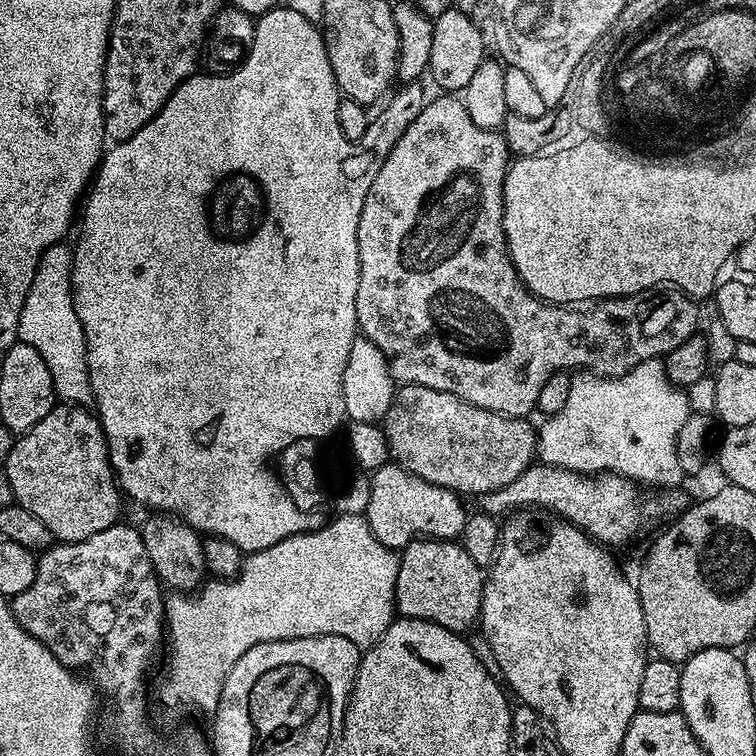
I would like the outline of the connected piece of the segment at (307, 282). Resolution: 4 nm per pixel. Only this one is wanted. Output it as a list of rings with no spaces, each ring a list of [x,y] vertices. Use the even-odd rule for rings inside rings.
[[[277,6],[265,12],[256,20],[256,33],[250,54],[238,68],[231,69],[227,74],[208,74],[203,76],[197,74],[184,80],[174,90],[174,94],[164,103],[162,110],[138,134],[130,138],[113,143],[103,153],[99,169],[91,181],[90,191],[82,204],[82,216],[84,212],[84,225],[80,228],[80,237],[72,248],[72,301],[76,307],[78,318],[82,322],[82,330],[86,334],[86,350],[88,351],[88,373],[90,374],[90,386],[94,397],[94,408],[100,418],[100,424],[104,428],[104,440],[108,444],[108,462],[122,489],[123,495],[140,504],[149,504],[152,510],[160,514],[171,514],[185,520],[191,528],[195,528],[201,534],[208,536],[221,536],[230,538],[234,546],[247,554],[266,550],[266,546],[274,546],[274,542],[282,542],[282,538],[290,538],[299,532],[310,532],[313,528],[319,528],[322,520],[316,512],[303,512],[286,494],[283,484],[280,483],[277,473],[267,468],[268,459],[279,457],[280,451],[299,440],[323,441],[324,436],[332,436],[345,423],[346,402],[344,401],[344,375],[346,374],[346,362],[350,362],[350,346],[358,339],[356,326],[356,295],[358,294],[358,278],[360,277],[360,263],[358,262],[358,218],[362,214],[362,206],[366,202],[366,194],[377,177],[382,163],[389,157],[391,150],[397,144],[399,138],[406,132],[410,123],[418,118],[425,104],[427,95],[424,96],[422,84],[419,81],[407,81],[389,95],[390,100],[384,108],[369,121],[366,132],[358,141],[350,141],[346,134],[342,134],[342,126],[338,126],[338,106],[342,99],[342,93],[338,82],[335,80],[334,71],[331,69],[330,60],[327,57],[327,48],[324,45],[324,33],[313,21],[302,18],[298,10],[290,10],[287,6]]]

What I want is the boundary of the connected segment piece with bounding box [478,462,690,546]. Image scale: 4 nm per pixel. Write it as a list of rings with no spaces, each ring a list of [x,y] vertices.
[[[533,462],[510,486],[494,490],[479,497],[478,508],[497,518],[517,510],[543,510],[569,520],[575,528],[580,528],[587,536],[605,546],[624,544],[632,540],[651,520],[663,516],[675,518],[689,507],[690,499],[679,487],[657,491],[657,496],[639,496],[633,485],[617,472],[585,474],[559,468],[553,464]]]

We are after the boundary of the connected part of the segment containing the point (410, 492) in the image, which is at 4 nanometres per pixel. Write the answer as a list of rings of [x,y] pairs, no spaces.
[[[389,462],[371,473],[370,502],[364,511],[364,519],[368,521],[370,530],[378,542],[393,550],[403,550],[411,540],[427,538],[429,540],[455,540],[459,541],[464,535],[464,527],[468,521],[469,509],[464,509],[465,501],[450,488],[434,486],[418,474],[410,474],[398,463]]]

